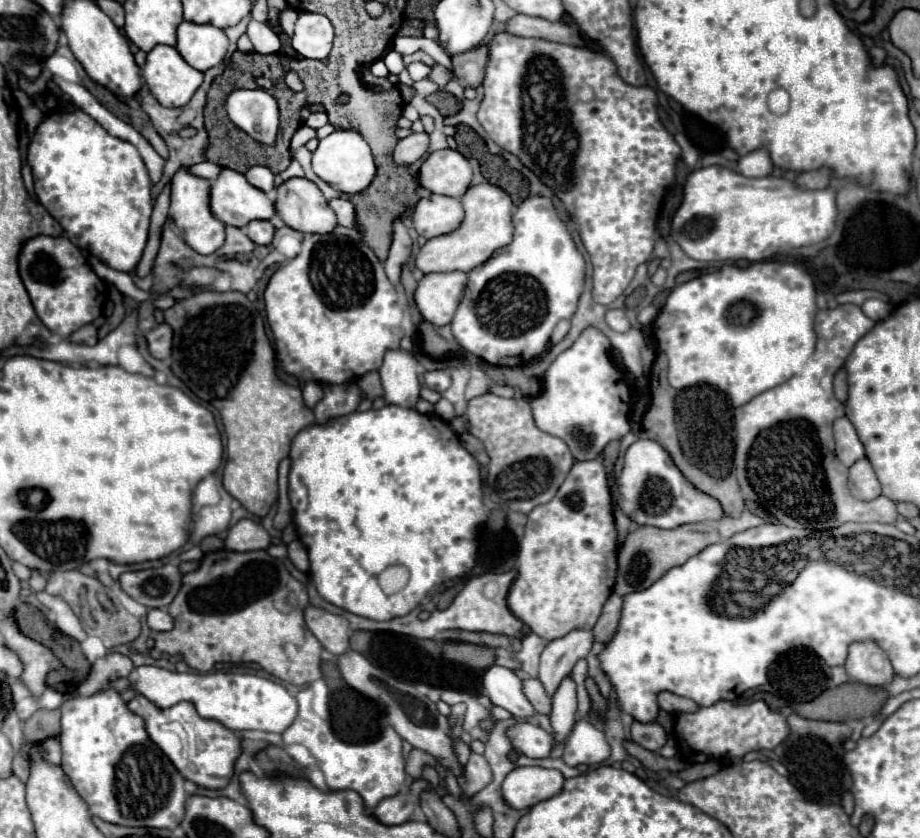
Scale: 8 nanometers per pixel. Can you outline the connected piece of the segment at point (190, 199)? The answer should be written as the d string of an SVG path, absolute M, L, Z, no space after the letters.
M179 167L179 171L175 173L175 177L171 181L169 215L175 219L185 243L191 249L195 249L197 253L201 253L201 255L209 255L209 253L217 251L223 245L223 241L225 241L225 223L221 223L211 213L209 189L211 189L211 181L189 173L189 167Z

